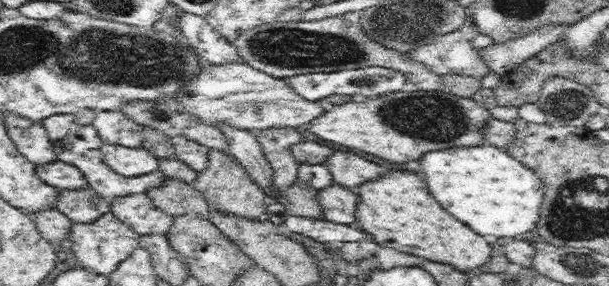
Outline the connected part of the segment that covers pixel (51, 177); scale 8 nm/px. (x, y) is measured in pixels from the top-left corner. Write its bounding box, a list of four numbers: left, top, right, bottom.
[33,160,86,188]

